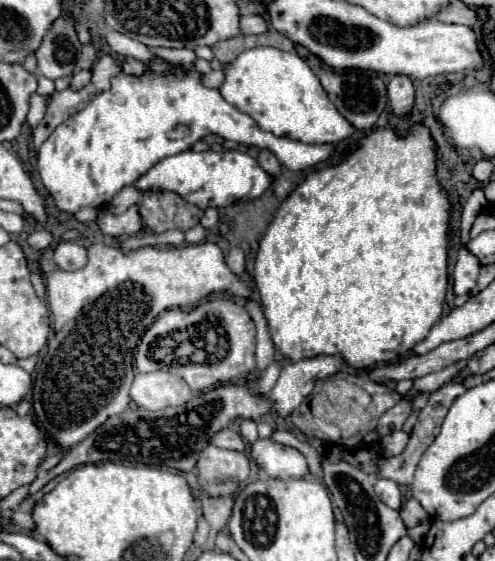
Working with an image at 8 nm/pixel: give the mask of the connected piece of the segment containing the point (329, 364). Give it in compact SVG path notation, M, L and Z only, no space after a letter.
M316 356L286 364L268 396L272 402L272 410L280 418L290 416L290 412L296 410L308 398L316 380L334 374L342 366L344 364L340 356Z

